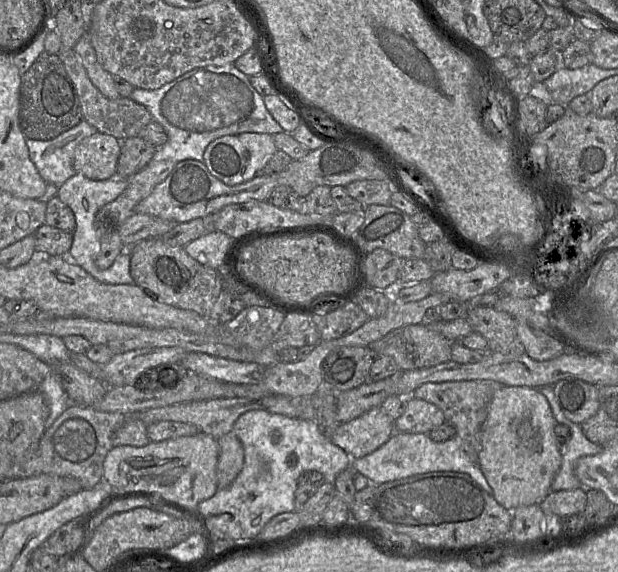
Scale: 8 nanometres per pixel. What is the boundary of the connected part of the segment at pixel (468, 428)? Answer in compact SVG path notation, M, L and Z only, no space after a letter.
M492 380L449 381L442 383L424 383L411 396L438 406L445 420L452 424L461 438L463 449L470 459L478 464L481 450L481 428L487 417L488 405L496 391L506 385Z

